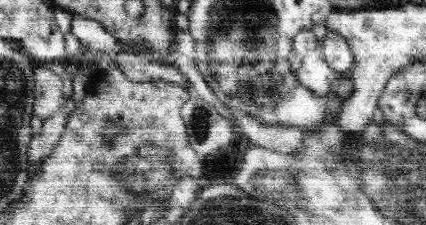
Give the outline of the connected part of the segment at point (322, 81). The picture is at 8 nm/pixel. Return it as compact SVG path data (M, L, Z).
M317 50L303 57L297 72L300 84L305 89L312 89L318 97L328 98L332 94L334 83L339 79L339 73L326 63L322 51Z

